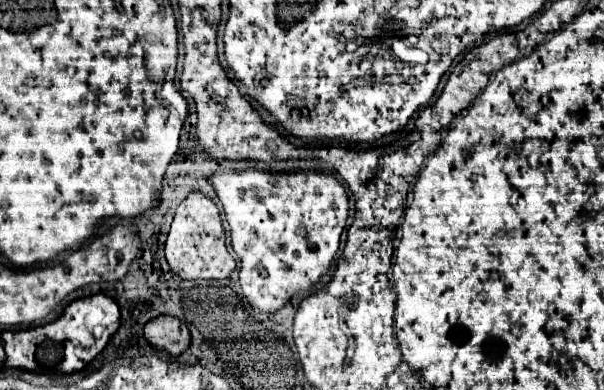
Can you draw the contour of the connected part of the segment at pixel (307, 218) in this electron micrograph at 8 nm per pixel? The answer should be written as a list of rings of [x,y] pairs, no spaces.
[[[219,167],[211,173],[211,185],[223,203],[231,229],[231,247],[241,261],[239,283],[251,307],[273,313],[293,293],[307,291],[329,271],[349,213],[347,191],[333,175]]]

